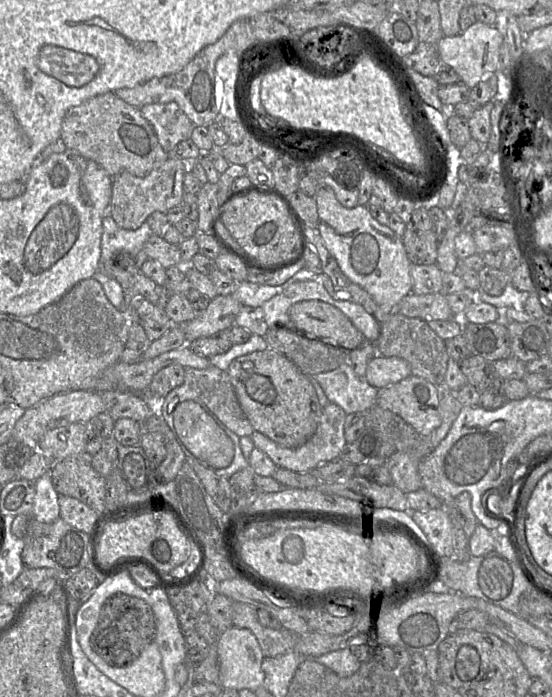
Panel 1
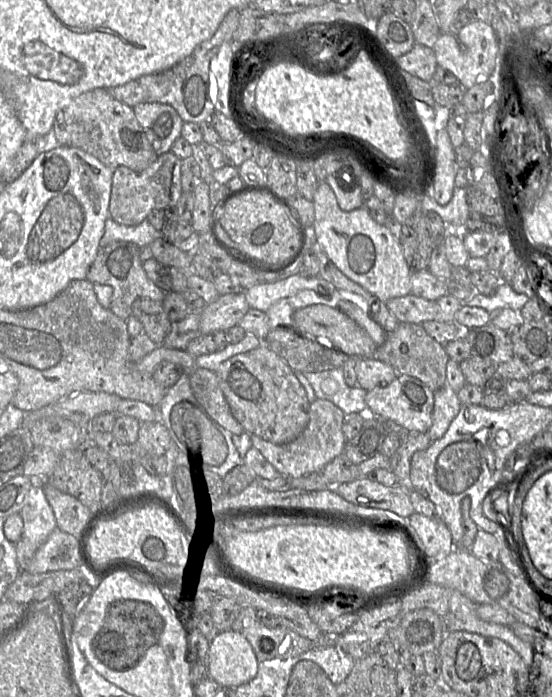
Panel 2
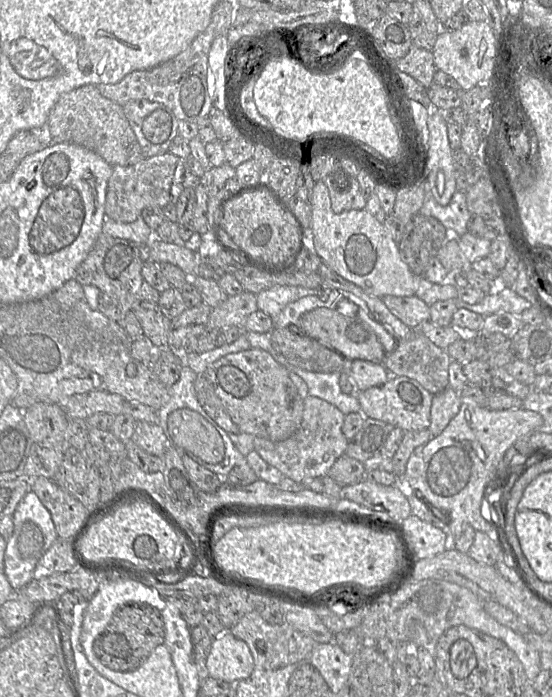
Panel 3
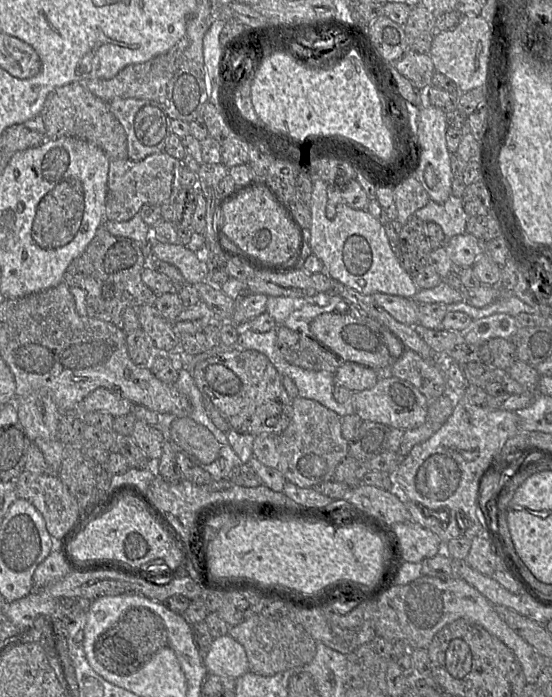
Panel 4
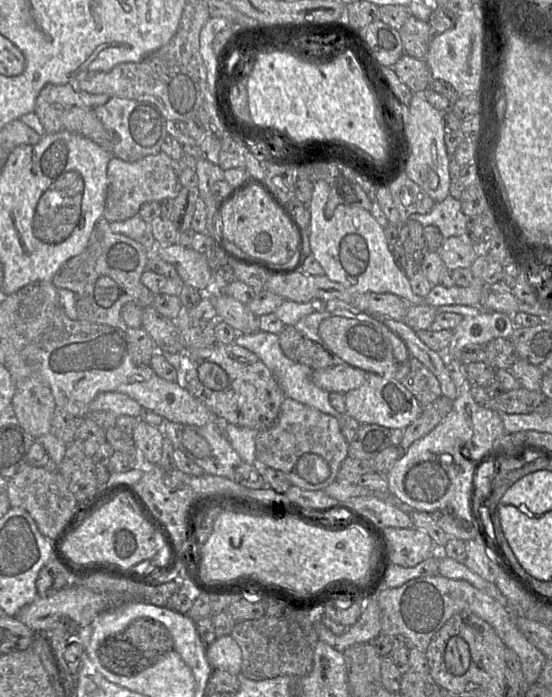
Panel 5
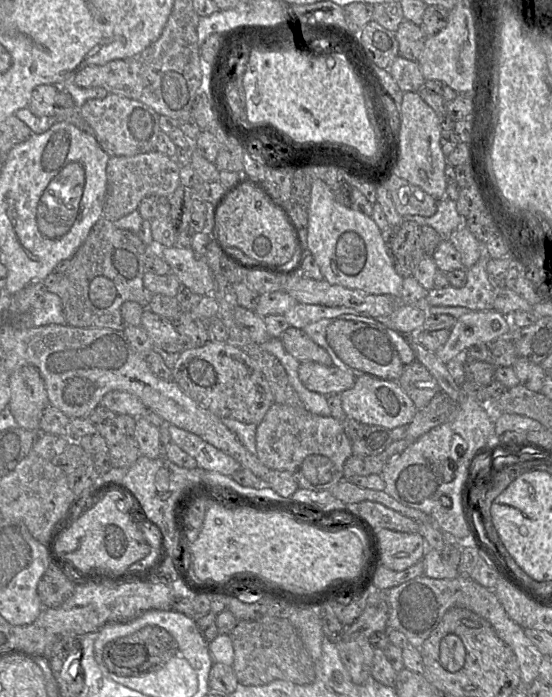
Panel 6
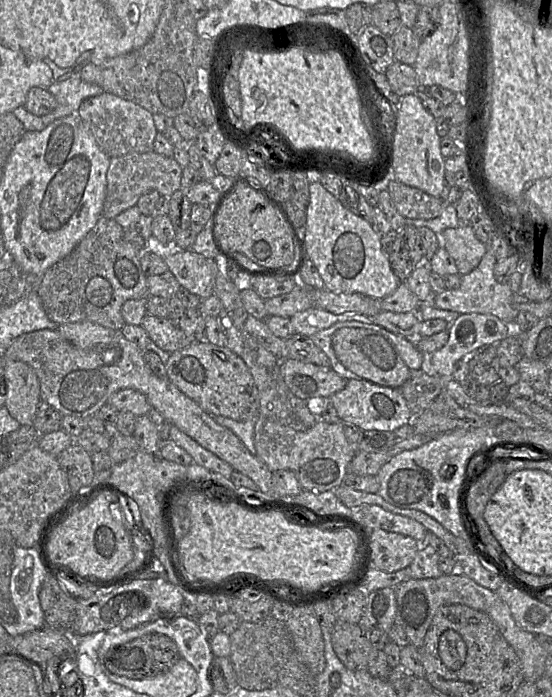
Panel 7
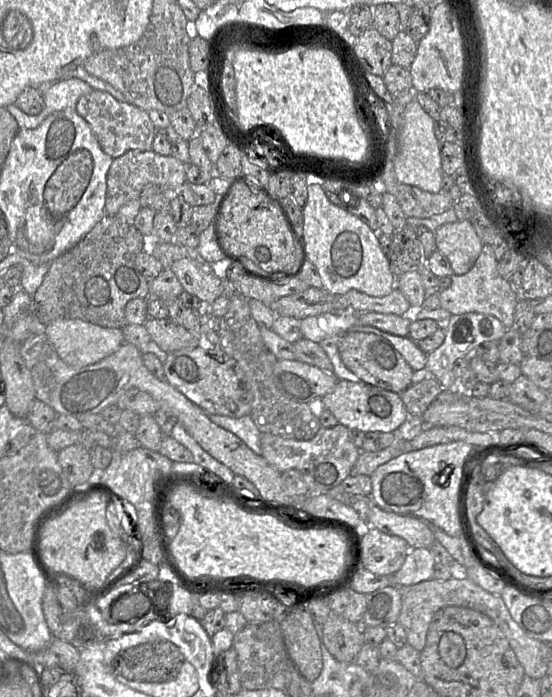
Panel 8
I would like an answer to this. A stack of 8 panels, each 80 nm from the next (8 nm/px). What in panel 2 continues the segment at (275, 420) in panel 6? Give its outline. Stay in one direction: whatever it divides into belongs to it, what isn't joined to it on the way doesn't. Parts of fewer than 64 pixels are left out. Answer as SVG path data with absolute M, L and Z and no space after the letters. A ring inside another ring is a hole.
M316 398L309 408L309 422L303 432L286 444L274 444L257 435L251 435L253 447L276 468L281 476L297 478L321 470L335 457L343 454L346 439L342 424L345 413L334 403Z

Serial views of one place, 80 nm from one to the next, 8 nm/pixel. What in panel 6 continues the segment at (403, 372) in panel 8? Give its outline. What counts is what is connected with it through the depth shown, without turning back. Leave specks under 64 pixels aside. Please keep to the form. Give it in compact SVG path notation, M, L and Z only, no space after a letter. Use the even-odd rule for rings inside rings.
M375 318L375 322L362 322L354 320L332 319L333 322L326 329L326 340L338 358L351 368L365 374L385 380L397 380L402 374L404 365L398 351L389 336L379 328L381 323Z

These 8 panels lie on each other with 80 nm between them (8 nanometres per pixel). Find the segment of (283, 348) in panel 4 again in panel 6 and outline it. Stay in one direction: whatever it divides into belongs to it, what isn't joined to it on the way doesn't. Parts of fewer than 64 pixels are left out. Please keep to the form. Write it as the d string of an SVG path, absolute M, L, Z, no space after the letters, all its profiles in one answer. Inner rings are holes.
M289 326L280 336L285 350L299 362L312 361L331 366L327 351L316 344L302 329Z

